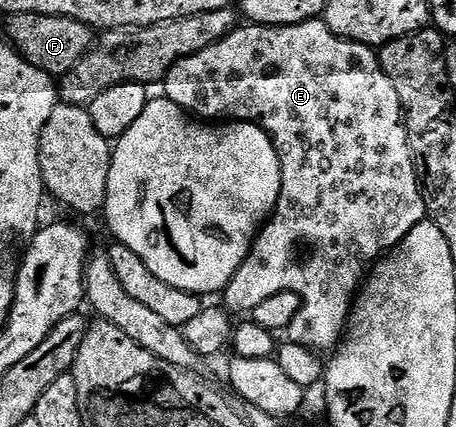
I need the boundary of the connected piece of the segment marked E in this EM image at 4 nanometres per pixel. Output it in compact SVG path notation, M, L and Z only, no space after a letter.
M317 19L315 21L307 21L306 23L298 23L297 25L287 25L286 27L278 27L277 29L271 29L269 25L254 25L251 23L241 24L230 35L226 35L226 39L222 39L218 43L214 43L210 47L206 47L206 51L198 51L198 55L190 55L184 57L178 63L174 63L174 67L170 67L170 71L164 76L162 82L163 96L168 97L174 103L178 103L178 107L182 107L184 112L189 115L195 115L200 119L227 119L228 121L248 121L251 125L259 125L261 129L268 132L268 137L274 143L276 148L276 154L280 160L280 170L282 171L282 187L280 188L280 194L278 195L278 203L276 204L276 212L272 214L267 225L261 229L260 233L252 243L252 249L246 255L246 259L242 263L242 267L238 267L238 271L234 271L234 279L230 279L230 283L222 291L223 308L227 310L229 314L237 315L236 313L244 313L240 315L251 314L254 307L258 307L258 303L262 303L262 299L270 299L270 295L278 295L282 291L290 291L294 295L300 297L300 310L294 315L294 319L289 323L286 330L286 337L288 341L298 343L302 347L310 347L317 351L335 350L336 346L340 344L342 340L342 334L345 332L348 324L348 319L352 311L354 304L354 298L357 296L358 290L361 288L362 282L365 280L366 274L371 270L372 266L385 256L389 251L395 249L396 244L411 231L413 227L420 221L425 220L426 214L424 211L424 195L422 192L422 186L419 177L416 176L416 164L412 158L412 152L410 151L410 143L408 142L408 132L404 126L404 112L402 107L398 103L398 91L394 91L394 83L390 83L388 76L380 70L380 63L377 54L373 52L369 46L359 45L356 41L347 41L342 39L338 35L334 35L334 31L330 31L328 26L324 24L323 20Z

